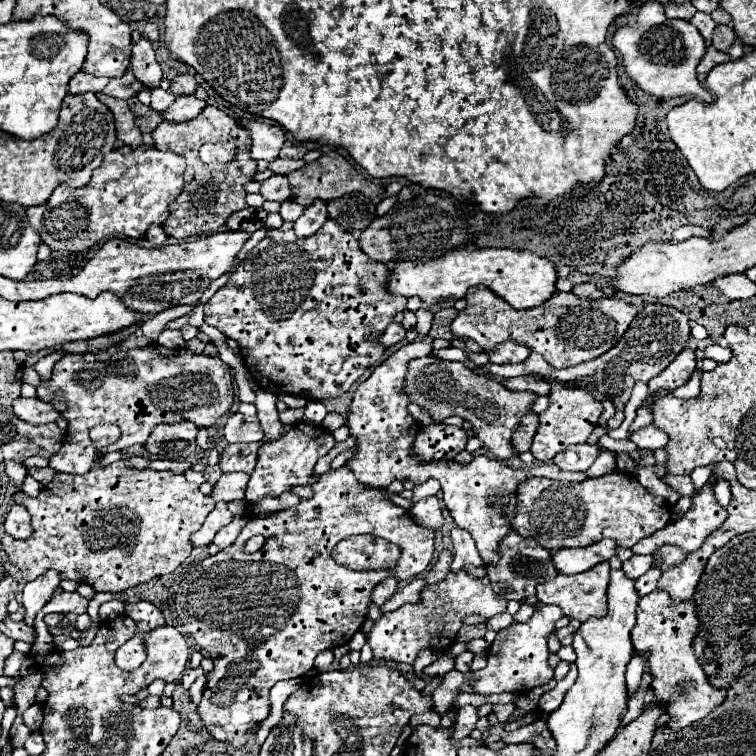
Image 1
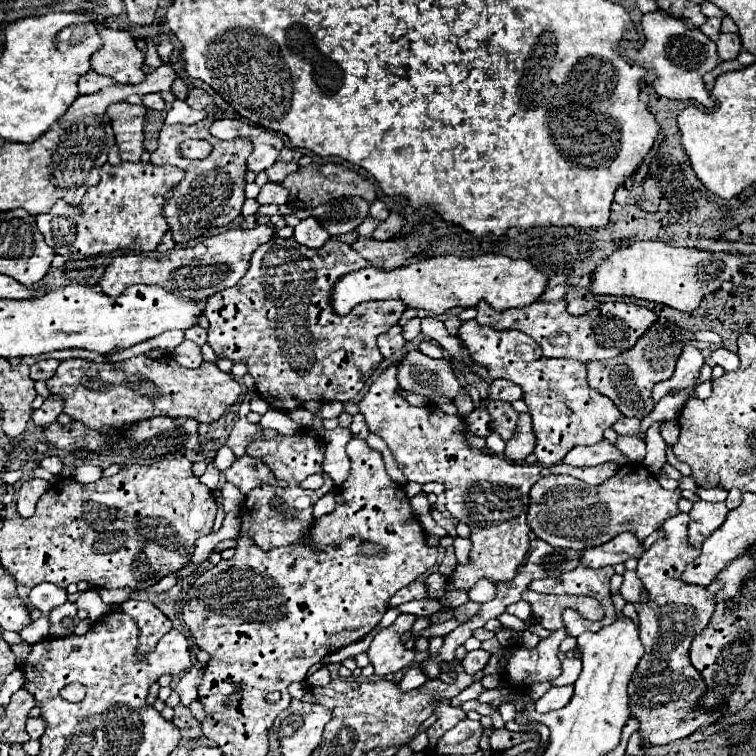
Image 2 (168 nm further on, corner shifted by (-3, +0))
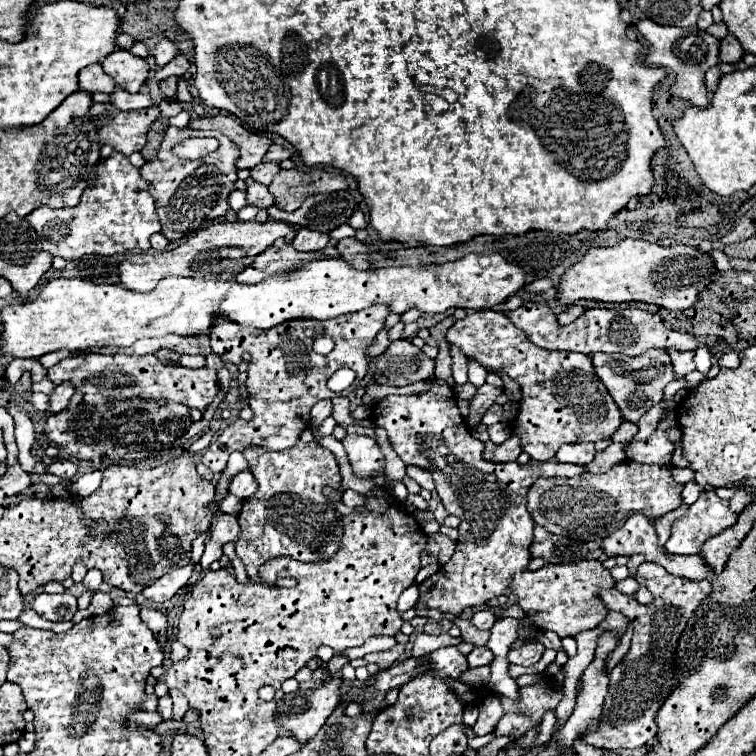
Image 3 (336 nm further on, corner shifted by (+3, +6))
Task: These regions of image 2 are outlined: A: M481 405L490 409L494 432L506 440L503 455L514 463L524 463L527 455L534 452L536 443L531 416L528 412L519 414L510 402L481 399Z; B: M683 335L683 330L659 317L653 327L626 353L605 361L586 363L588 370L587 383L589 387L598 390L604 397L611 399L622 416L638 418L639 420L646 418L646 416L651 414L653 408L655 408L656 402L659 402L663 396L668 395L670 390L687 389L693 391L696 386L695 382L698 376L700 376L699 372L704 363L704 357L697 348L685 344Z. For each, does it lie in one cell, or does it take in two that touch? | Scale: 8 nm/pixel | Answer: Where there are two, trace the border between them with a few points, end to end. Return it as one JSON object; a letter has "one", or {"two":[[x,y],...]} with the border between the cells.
{"A":{"two":[[520,414],[512,436],[506,441]]},"B":{"two":[[686,345],[676,359],[671,376],[653,388],[655,402]]}}

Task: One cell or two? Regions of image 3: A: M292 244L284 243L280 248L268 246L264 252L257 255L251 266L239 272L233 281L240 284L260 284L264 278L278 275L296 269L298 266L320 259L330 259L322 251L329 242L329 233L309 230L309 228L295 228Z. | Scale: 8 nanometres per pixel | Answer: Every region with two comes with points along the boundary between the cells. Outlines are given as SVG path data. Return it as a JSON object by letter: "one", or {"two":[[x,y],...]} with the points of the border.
{"A":{"two":[[291,244],[298,250],[319,251]]}}

